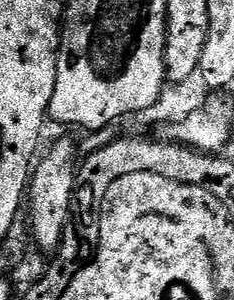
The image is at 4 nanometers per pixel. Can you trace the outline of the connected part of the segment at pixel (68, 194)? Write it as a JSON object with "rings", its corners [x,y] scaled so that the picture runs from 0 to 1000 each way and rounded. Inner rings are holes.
{"rings":[[[282,450],[261,470],[226,477],[179,537],[137,567],[115,620],[115,693],[124,760],[145,820],[226,837],[261,813],[261,787],[303,747],[303,700],[321,683],[321,607],[329,600],[338,520],[312,487],[308,453]]]}

